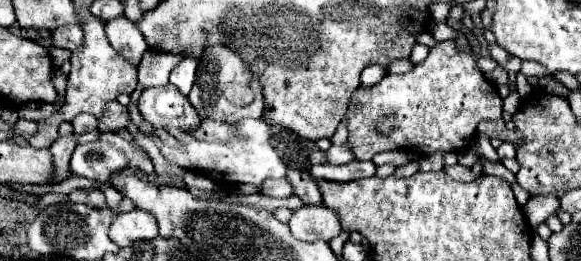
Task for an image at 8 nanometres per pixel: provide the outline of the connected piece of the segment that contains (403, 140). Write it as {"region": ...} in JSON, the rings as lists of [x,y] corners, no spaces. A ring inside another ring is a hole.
{"region":[[[446,40],[446,42],[438,42],[434,48],[430,48],[430,54],[424,62],[416,64],[410,72],[406,74],[386,74],[382,78],[380,84],[376,84],[370,90],[358,88],[352,94],[350,106],[348,106],[348,144],[352,146],[352,152],[356,154],[358,160],[372,160],[372,156],[376,156],[378,152],[386,152],[386,150],[414,150],[416,154],[428,156],[436,150],[442,152],[452,152],[452,150],[460,150],[466,146],[466,142],[474,138],[476,126],[482,120],[498,120],[502,116],[502,98],[498,96],[496,88],[492,82],[488,82],[474,56],[462,48],[456,46],[454,40]],[[380,118],[392,118],[396,124],[388,134],[380,134],[376,130]]]}

